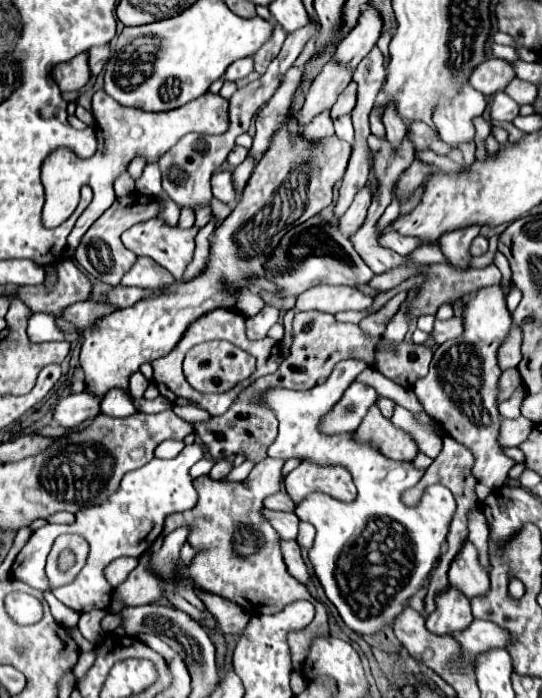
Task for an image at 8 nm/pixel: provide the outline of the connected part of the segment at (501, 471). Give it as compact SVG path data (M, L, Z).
M486 286L476 292L462 310L464 336L440 344L434 352L430 372L414 384L414 392L428 416L438 420L448 436L464 444L474 454L474 476L488 488L500 488L508 480L508 470L516 464L502 454L498 444L500 414L496 406L498 378L502 370L496 364L496 350L504 342L512 318L506 308L506 296L500 286Z

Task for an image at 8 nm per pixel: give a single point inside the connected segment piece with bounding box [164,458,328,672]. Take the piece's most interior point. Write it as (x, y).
(240, 560)

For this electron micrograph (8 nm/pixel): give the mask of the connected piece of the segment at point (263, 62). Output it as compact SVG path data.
M276 24L272 38L254 54L254 70L256 70L258 74L264 74L266 68L268 68L268 64L278 56L284 38L286 38L284 28L280 28L280 24Z

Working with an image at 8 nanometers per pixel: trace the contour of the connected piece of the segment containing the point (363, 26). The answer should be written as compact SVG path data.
M364 6L358 26L340 42L332 60L336 64L344 64L350 70L356 70L360 60L368 56L368 52L376 46L382 32L380 12L374 6Z

